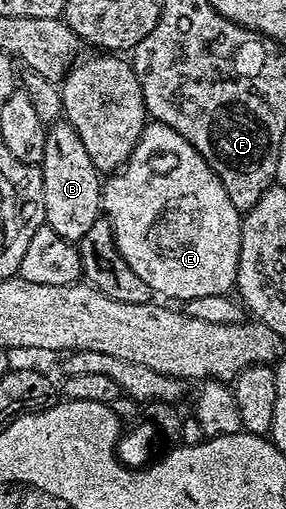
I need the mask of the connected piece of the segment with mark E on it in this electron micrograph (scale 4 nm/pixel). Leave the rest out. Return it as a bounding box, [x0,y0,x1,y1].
[101,122,243,302]

